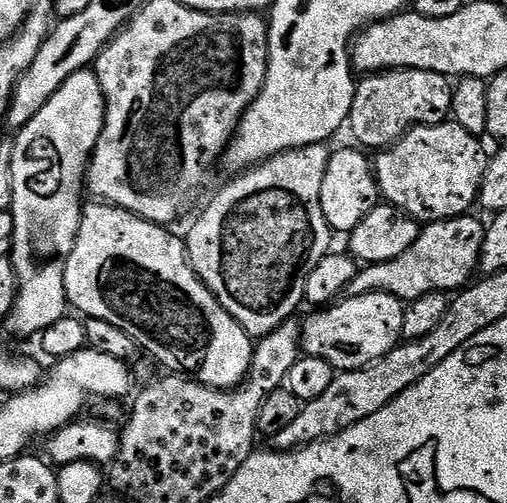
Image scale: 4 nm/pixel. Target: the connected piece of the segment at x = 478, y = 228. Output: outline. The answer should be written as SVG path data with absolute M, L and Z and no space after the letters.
M466 213L460 215L457 219L444 219L438 223L422 226L415 245L411 245L411 249L407 249L407 253L399 253L399 257L395 257L391 261L362 266L358 270L357 276L349 282L348 294L366 295L372 291L382 291L388 295L394 295L396 299L412 301L423 297L427 293L435 293L436 291L460 292L474 278L473 270L475 272L478 270L481 261L486 224L484 222L480 223L475 216L476 214Z

